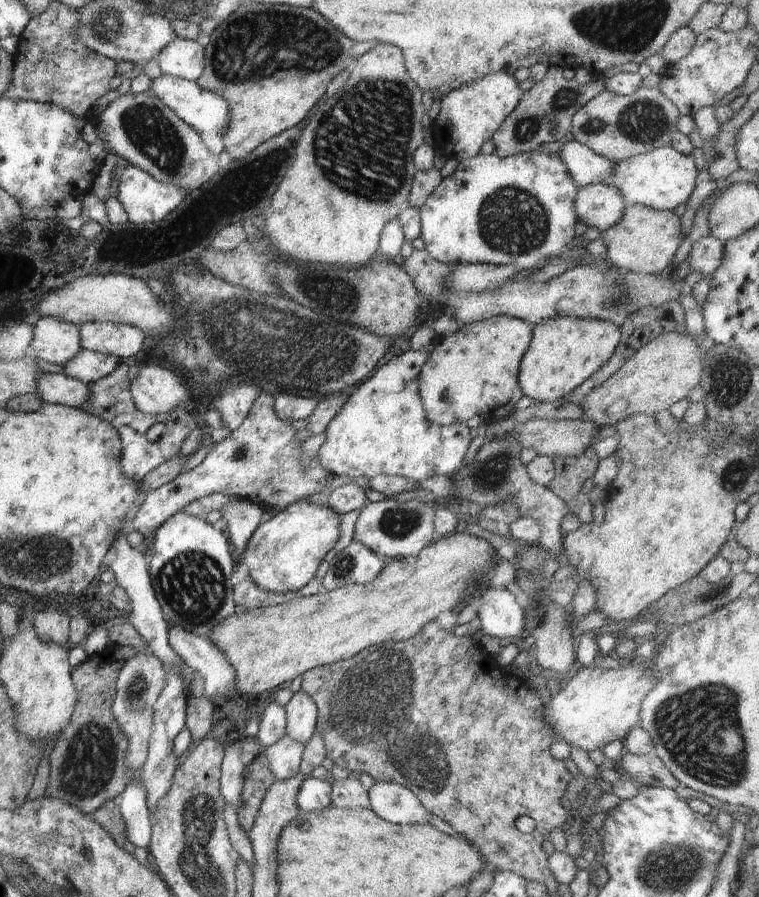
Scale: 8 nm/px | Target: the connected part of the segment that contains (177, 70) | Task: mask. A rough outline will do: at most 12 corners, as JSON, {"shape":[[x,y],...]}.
{"shape":[[177,37],[158,54],[166,75],[197,83],[203,42]]}

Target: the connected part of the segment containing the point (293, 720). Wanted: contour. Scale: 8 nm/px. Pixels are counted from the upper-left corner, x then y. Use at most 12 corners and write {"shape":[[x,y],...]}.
{"shape":[[300,690],[284,706],[287,735],[306,746],[316,704]]}

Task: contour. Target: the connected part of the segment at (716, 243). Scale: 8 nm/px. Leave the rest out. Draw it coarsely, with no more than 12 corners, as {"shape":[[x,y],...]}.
{"shape":[[710,235],[696,240],[688,256],[690,271],[714,274],[724,244]]}

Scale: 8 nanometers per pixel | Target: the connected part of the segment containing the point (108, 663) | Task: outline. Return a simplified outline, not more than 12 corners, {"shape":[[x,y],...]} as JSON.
{"shape":[[133,647],[72,668],[45,796],[90,816],[136,777],[111,714]]}

